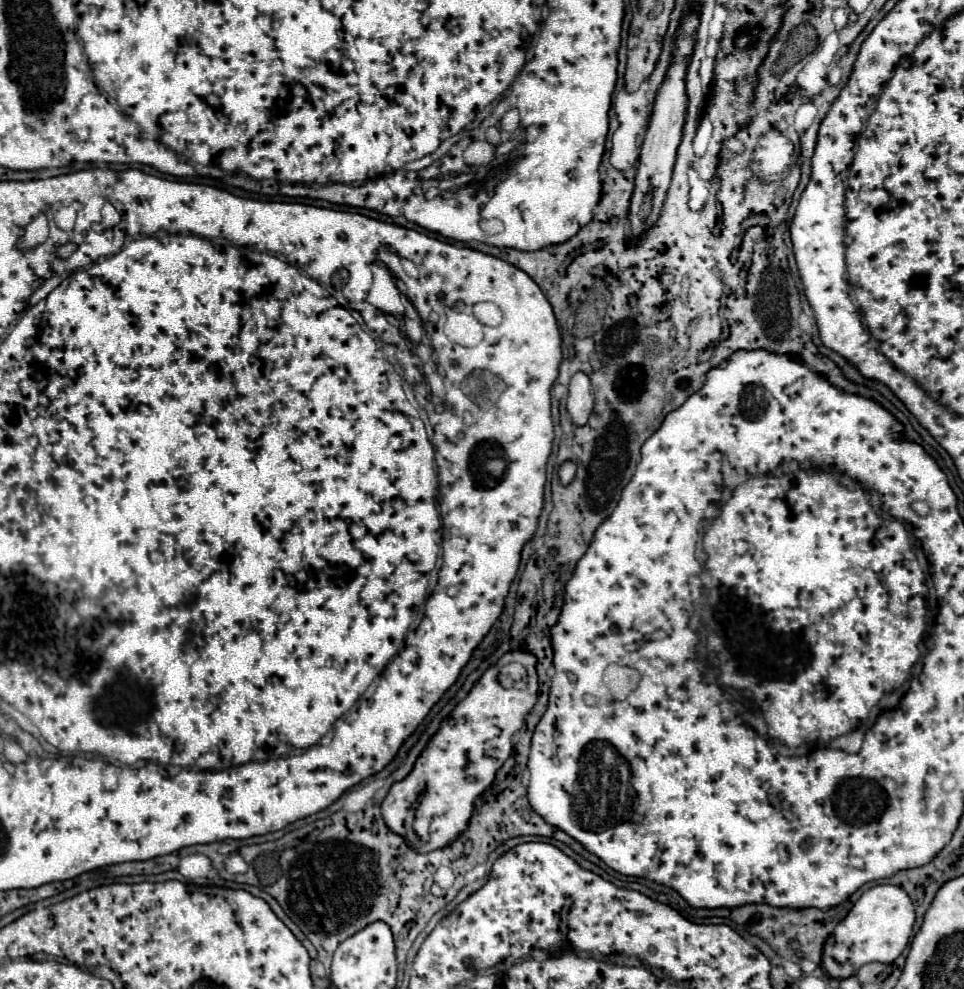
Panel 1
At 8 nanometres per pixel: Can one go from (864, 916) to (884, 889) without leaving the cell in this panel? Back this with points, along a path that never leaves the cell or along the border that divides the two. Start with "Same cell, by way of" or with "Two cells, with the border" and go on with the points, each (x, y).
Same cell, by way of (869, 900)

